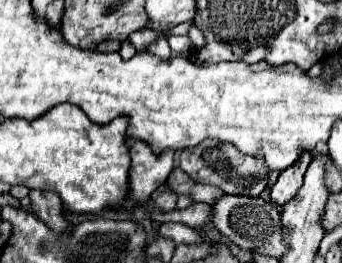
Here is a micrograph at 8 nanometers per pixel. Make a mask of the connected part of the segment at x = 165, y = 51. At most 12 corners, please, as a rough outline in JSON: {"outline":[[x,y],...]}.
{"outline":[[164,36],[148,46],[148,52],[170,58],[170,46]]}

